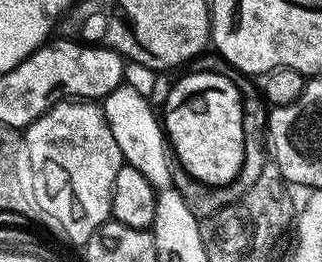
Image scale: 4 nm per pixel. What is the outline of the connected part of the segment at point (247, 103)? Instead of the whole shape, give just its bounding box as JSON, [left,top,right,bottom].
[168,68,268,219]

